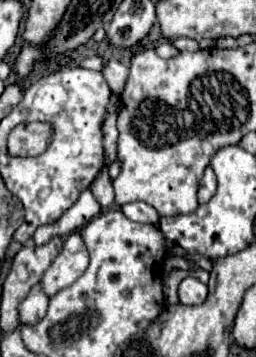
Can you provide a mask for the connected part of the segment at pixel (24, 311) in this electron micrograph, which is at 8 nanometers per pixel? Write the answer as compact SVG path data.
M36 284L30 294L26 296L26 300L20 304L20 322L22 324L36 324L40 318L44 318L46 310L48 310L48 294L42 290L40 284Z

